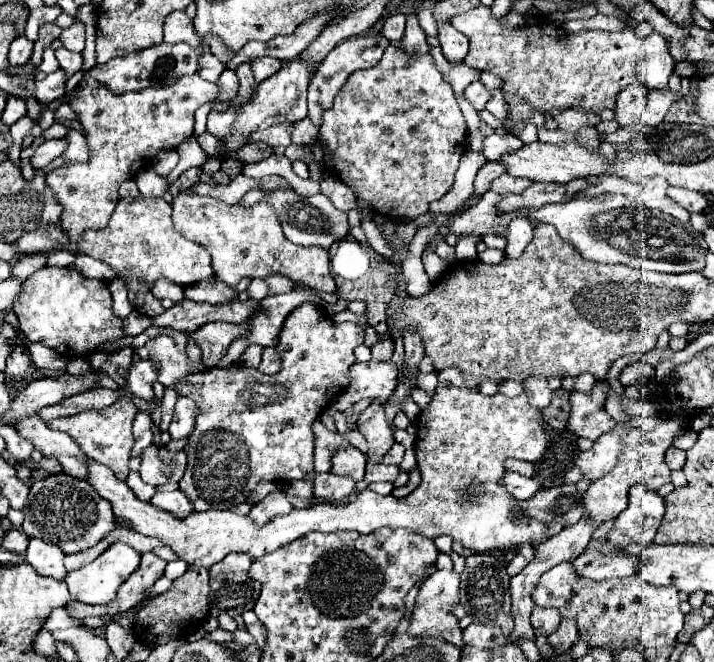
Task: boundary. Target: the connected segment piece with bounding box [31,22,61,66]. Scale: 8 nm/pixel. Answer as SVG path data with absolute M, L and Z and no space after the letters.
M55 22L41 26L41 30L39 30L39 40L35 42L35 50L33 50L33 56L31 56L31 62L33 62L35 66L41 64L41 58L43 58L45 48L49 48L49 44L51 44L55 38L59 38L59 34L61 34L61 28L59 28Z

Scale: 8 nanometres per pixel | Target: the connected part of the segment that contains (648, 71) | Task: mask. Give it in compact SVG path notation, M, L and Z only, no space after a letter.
M649 34L647 38L643 38L643 46L645 46L645 62L641 66L641 76L647 84L647 88L663 88L667 86L675 60L671 58L667 44L663 42L663 38L659 34Z

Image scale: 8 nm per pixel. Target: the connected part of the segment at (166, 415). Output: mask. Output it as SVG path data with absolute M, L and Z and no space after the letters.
M165 388L165 396L163 396L163 400L161 400L161 412L163 412L163 418L161 418L161 424L159 424L159 428L161 428L163 432L167 430L171 418L173 418L173 406L175 406L175 402L177 402L175 390L173 390L173 388Z

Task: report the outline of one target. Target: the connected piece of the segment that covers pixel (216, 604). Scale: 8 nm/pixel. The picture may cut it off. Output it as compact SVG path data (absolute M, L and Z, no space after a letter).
M229 554L219 564L211 566L211 616L219 616L219 612L227 610L235 614L253 610L261 586L247 576L251 562L253 558L249 554Z

